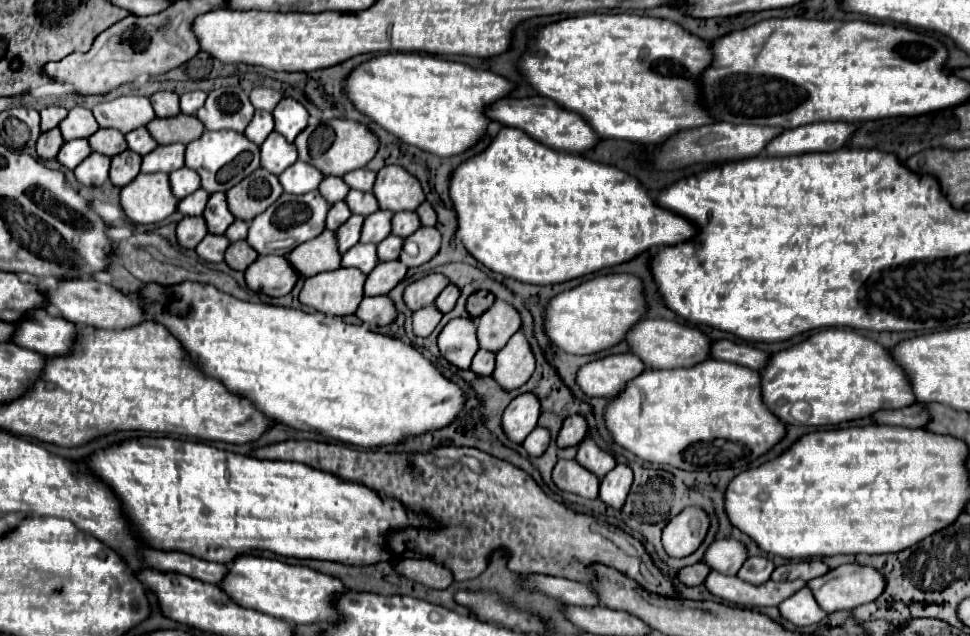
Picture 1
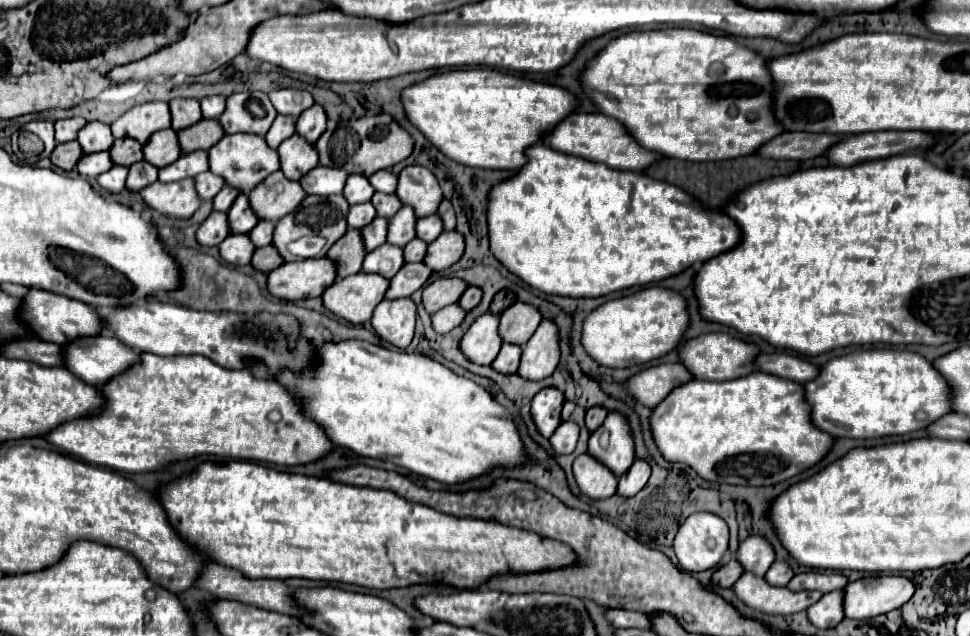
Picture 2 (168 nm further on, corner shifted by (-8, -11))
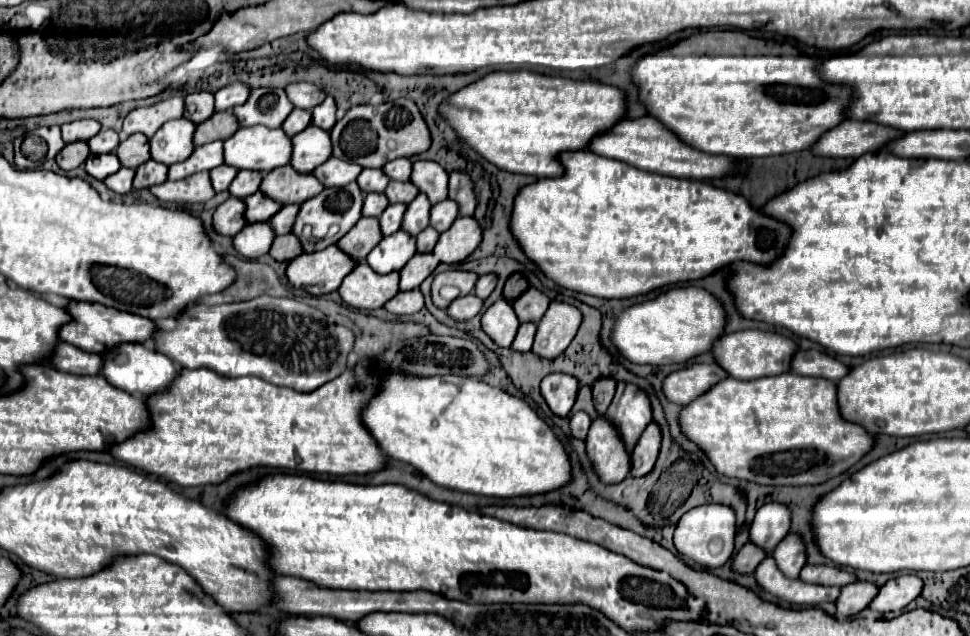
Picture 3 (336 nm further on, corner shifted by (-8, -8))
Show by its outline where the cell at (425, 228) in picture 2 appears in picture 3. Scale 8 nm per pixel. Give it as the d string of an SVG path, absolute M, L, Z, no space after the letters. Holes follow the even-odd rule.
M447 198L431 208L431 226L437 232L445 232L447 228L451 228L457 216L459 216L459 206Z

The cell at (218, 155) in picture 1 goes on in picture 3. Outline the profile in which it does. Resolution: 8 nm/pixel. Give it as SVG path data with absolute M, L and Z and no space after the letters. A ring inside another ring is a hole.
M239 128L231 138L225 140L225 164L239 170L269 172L289 162L291 138L281 128Z

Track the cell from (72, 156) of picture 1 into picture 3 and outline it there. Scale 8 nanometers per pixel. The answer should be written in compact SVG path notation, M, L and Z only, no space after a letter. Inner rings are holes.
M93 154L93 156L87 158L85 168L87 168L89 176L93 176L97 180L105 180L107 176L115 174L121 168L121 164L119 164L115 154L101 154L101 156Z

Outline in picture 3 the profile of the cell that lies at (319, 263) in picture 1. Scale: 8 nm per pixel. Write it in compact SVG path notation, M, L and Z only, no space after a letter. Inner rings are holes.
M365 216L337 242L337 246L357 262L363 262L365 256L379 244L381 238L383 236L379 232L379 218Z

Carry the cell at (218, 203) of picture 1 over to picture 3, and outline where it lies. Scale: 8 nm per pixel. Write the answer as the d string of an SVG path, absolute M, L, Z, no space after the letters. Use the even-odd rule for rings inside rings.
M255 192L251 196L245 198L247 204L247 220L249 222L267 222L271 216L275 216L275 212L279 212L283 208L283 204L263 196L263 192Z

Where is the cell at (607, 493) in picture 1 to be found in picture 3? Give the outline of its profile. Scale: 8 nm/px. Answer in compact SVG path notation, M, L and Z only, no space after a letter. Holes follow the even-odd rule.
M651 422L643 430L637 446L631 452L631 476L649 474L651 468L655 466L659 448L661 448L661 430L655 422Z

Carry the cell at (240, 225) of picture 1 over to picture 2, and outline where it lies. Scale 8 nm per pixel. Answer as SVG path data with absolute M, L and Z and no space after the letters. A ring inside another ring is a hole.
M259 221L259 223L249 231L251 243L255 243L255 247L271 245L271 239L273 239L273 227L275 227L275 223L271 223L271 221Z

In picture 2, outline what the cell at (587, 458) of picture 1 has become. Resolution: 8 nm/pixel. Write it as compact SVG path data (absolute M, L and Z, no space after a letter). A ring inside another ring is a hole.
M609 413L603 425L589 437L589 455L595 455L615 477L621 477L635 461L629 425L621 413Z

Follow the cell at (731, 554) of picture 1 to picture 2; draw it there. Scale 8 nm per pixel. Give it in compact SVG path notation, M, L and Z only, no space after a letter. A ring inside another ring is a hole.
M747 537L737 549L737 559L739 563L743 563L745 571L763 577L775 561L775 553L763 537Z

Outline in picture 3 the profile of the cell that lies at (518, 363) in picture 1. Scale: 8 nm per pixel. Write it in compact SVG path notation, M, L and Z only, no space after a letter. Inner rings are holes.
M553 300L549 310L537 324L533 352L543 358L559 356L575 338L581 320L583 318L579 308L565 304L561 300Z

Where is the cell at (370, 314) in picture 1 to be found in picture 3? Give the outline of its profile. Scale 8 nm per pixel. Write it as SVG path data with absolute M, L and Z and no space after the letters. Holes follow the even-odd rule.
M409 290L409 292L399 292L395 298L391 298L385 308L391 312L391 314L397 314L397 316L407 316L407 314L415 314L419 312L421 308L425 306L425 300L423 300L423 294L421 290Z

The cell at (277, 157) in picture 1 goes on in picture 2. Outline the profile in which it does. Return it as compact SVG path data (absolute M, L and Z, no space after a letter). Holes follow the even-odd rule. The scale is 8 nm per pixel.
M299 135L285 139L279 145L277 153L279 153L279 161L281 161L281 171L291 181L299 181L307 171L311 171L319 163L315 147L309 145Z

